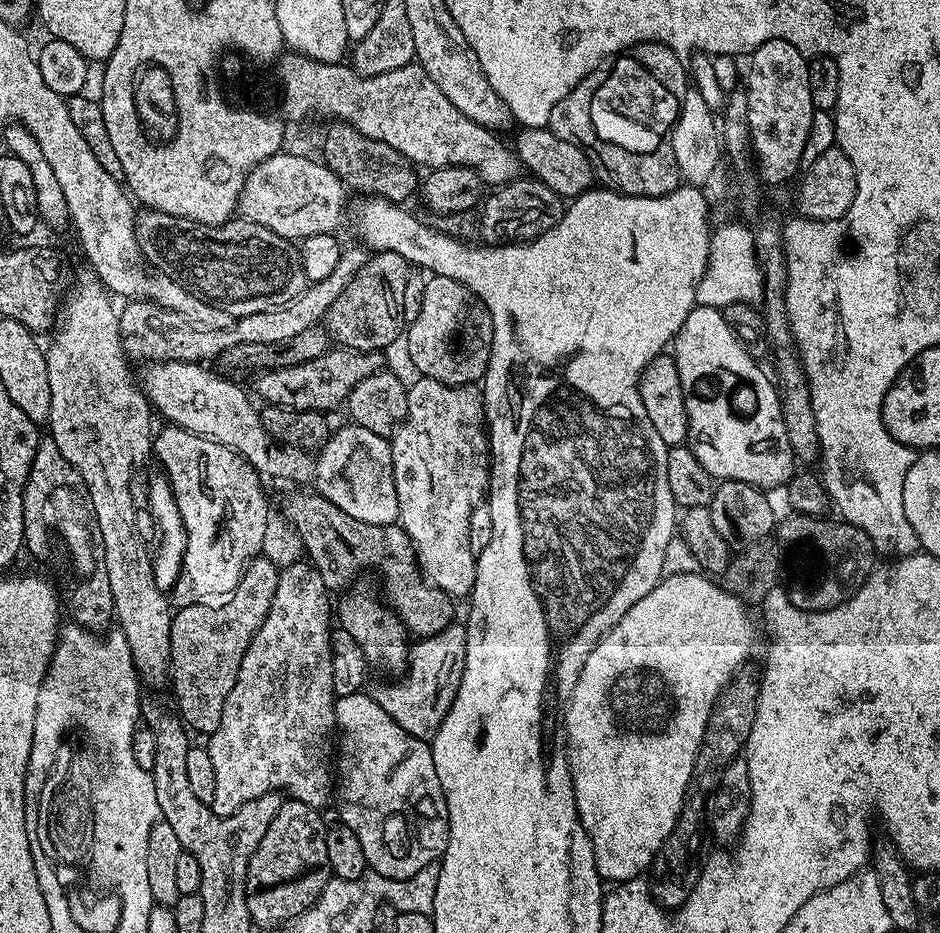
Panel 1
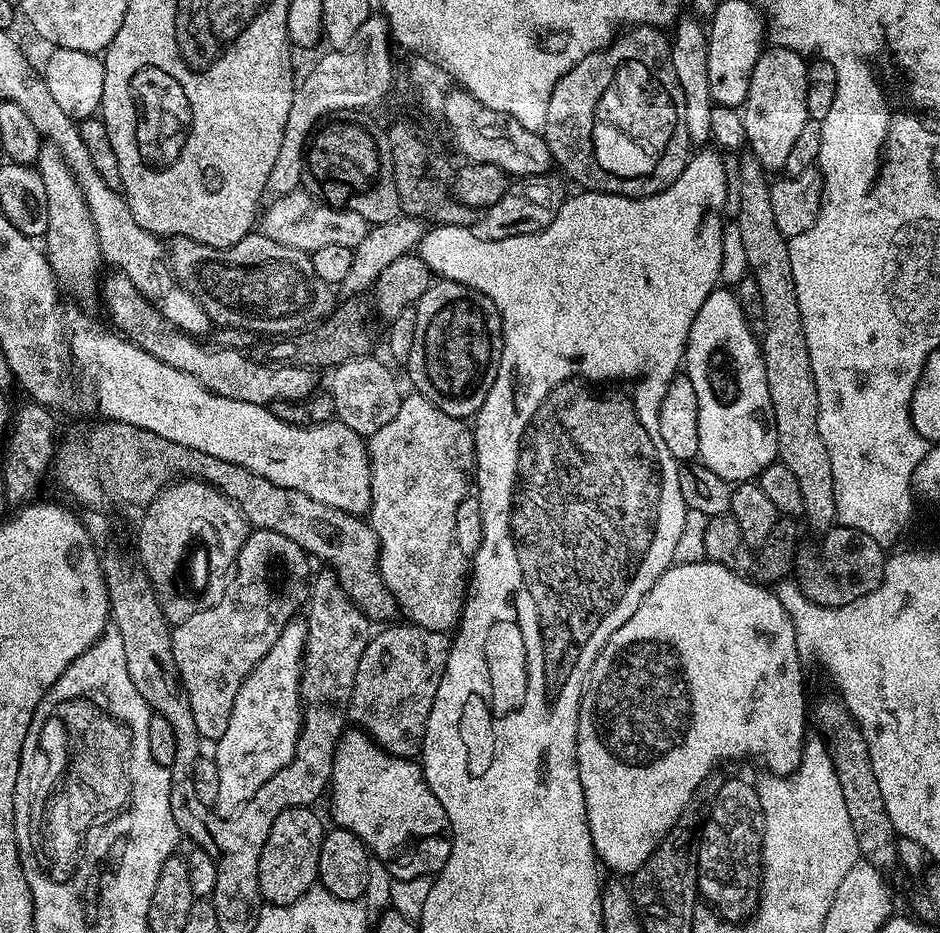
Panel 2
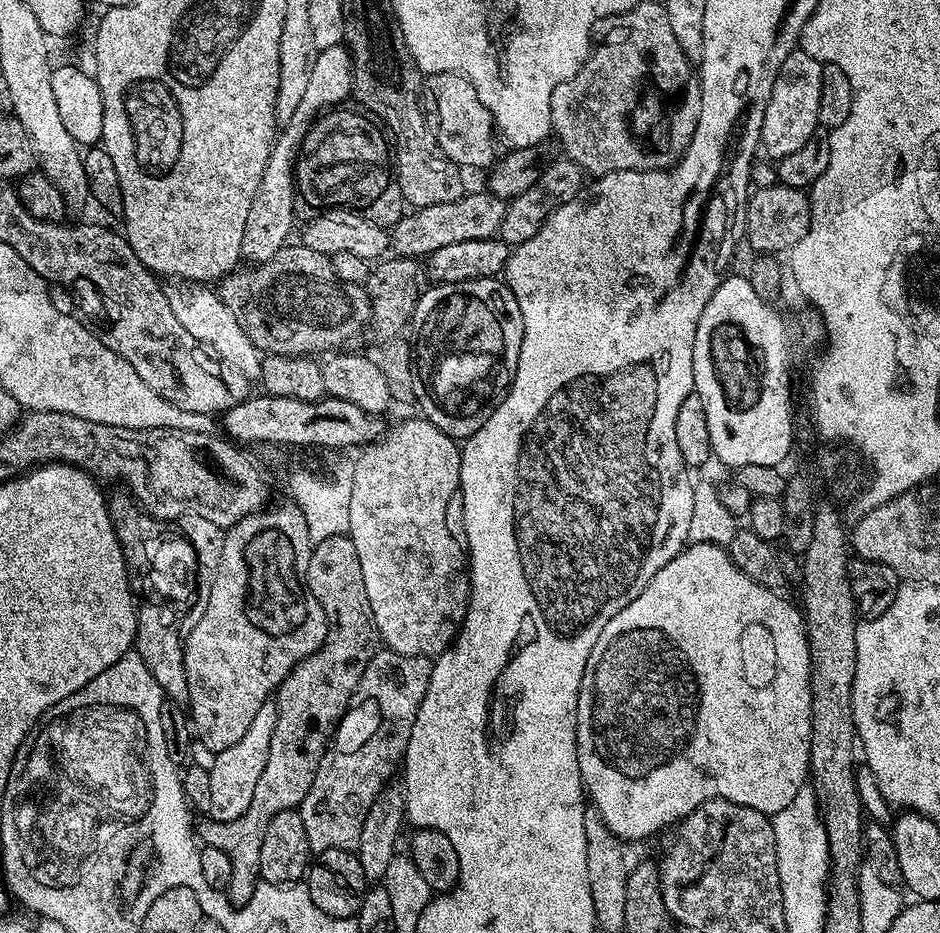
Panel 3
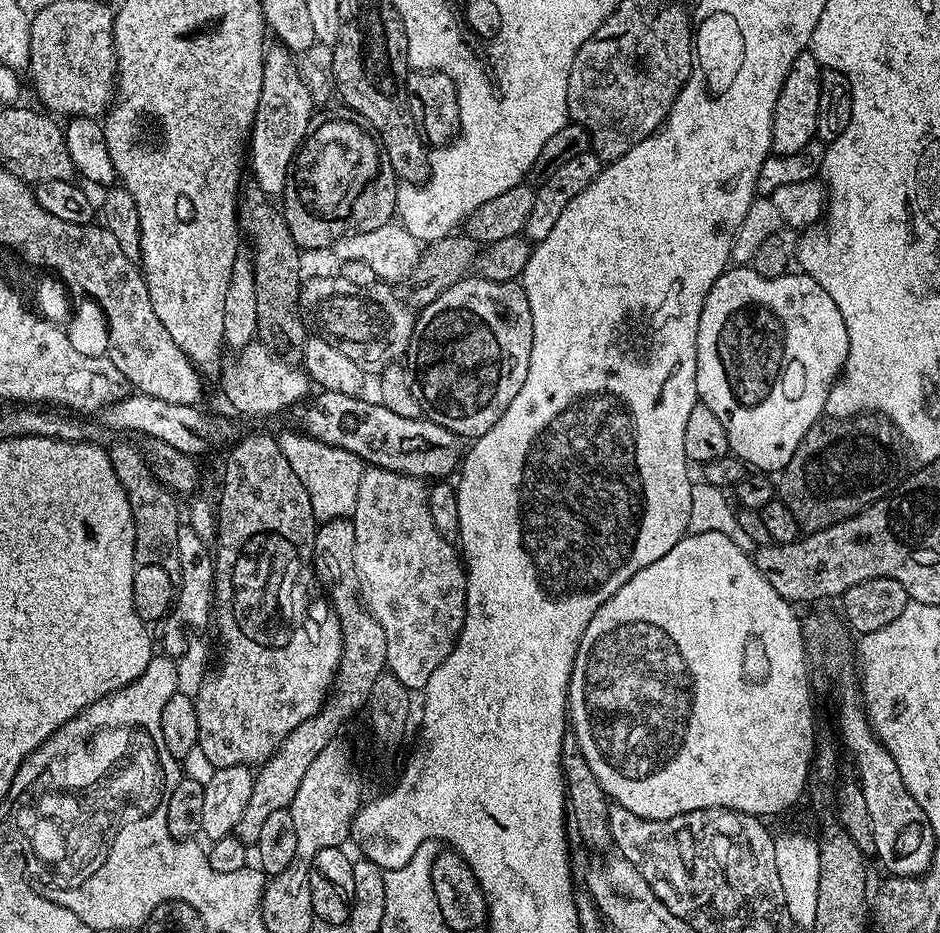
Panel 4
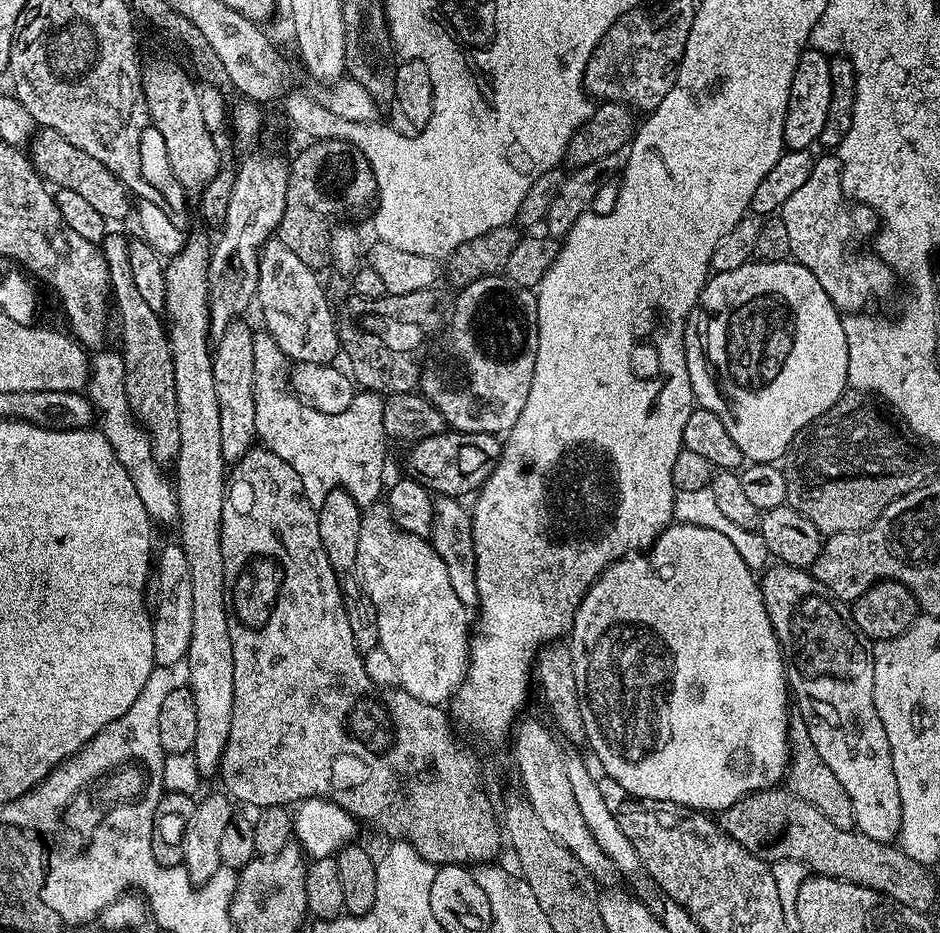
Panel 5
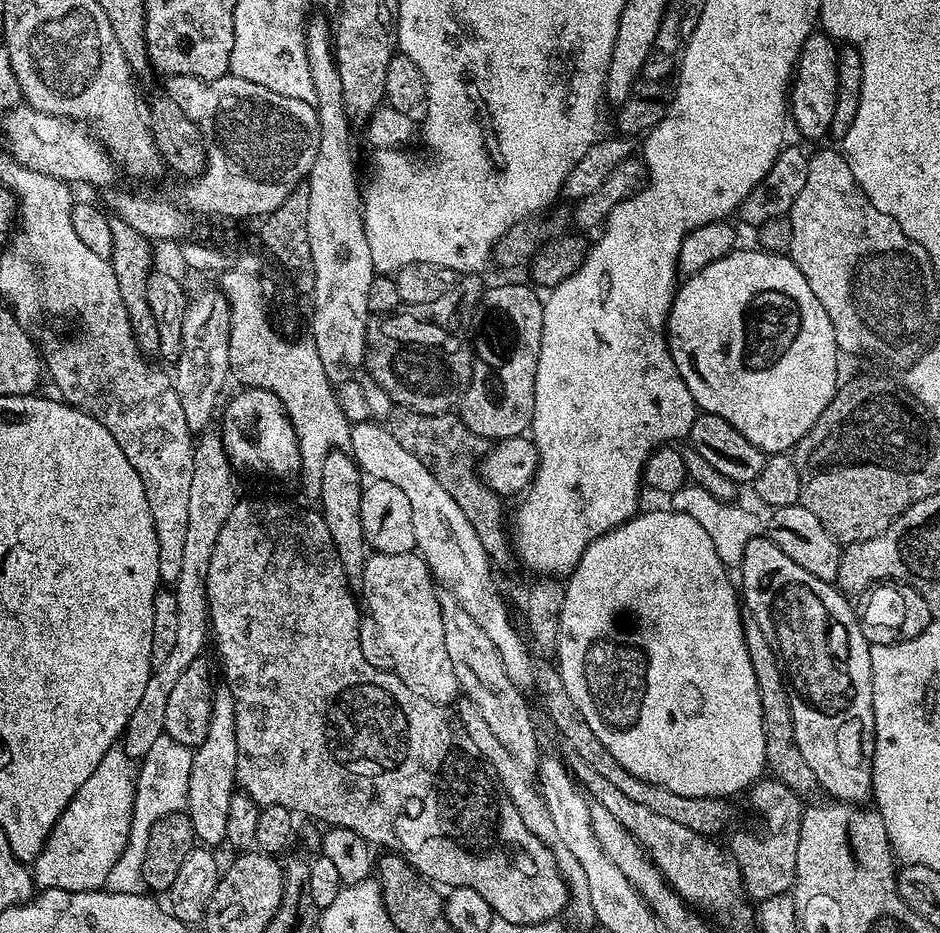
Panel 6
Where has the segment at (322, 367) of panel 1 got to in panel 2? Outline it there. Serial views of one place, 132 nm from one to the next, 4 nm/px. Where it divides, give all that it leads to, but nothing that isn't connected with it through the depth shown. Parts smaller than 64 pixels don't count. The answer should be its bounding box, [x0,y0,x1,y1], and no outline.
[102,270,317,406]

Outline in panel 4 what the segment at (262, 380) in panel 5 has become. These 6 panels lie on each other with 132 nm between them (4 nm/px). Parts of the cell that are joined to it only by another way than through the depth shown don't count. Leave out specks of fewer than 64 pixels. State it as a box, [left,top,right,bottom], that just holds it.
[279,431,364,521]

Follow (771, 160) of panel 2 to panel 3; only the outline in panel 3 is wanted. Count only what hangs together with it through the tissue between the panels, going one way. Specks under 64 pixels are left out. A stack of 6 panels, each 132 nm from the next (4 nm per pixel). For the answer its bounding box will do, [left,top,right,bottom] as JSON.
[760,50,824,161]

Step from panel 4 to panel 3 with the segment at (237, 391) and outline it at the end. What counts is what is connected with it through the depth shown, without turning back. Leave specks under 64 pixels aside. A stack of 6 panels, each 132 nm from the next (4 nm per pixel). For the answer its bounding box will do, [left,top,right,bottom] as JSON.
[167,282,262,378]

